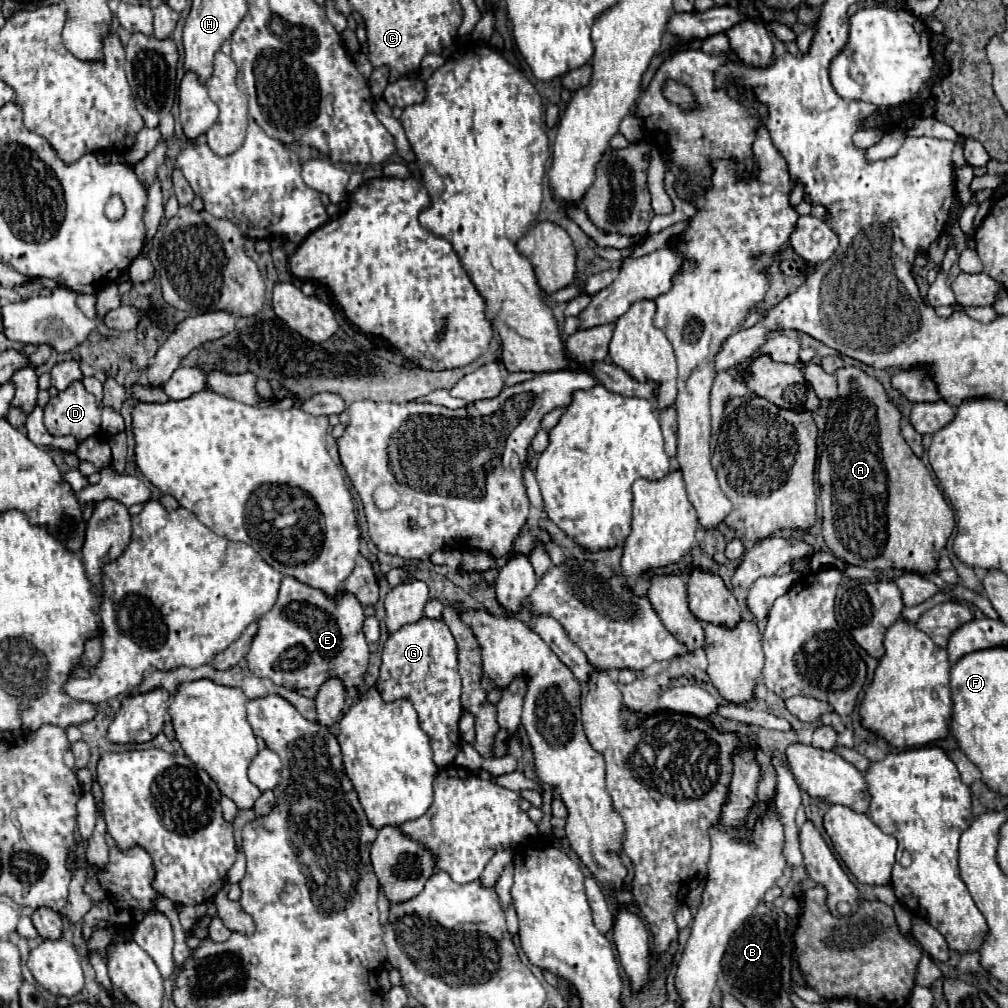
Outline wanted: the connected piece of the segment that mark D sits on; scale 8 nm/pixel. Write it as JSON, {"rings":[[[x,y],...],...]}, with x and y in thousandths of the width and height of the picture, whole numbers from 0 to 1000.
{"rings":[[[72,379],[64,389],[59,389],[55,395],[47,399],[45,407],[45,423],[53,433],[66,433],[72,431],[78,438],[96,431],[100,425],[100,401],[94,397],[92,391],[84,387],[80,379]]]}

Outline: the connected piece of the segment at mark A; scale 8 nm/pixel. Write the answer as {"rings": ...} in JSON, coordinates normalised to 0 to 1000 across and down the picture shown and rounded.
{"rings":[[[838,363],[828,369],[830,395],[820,403],[816,444],[813,452],[813,480],[816,502],[816,534],[828,554],[846,562],[860,563],[896,563],[900,567],[928,567],[932,548],[938,544],[945,524],[947,510],[932,488],[920,462],[906,450],[894,433],[894,407],[882,397],[876,381],[850,363]]]}

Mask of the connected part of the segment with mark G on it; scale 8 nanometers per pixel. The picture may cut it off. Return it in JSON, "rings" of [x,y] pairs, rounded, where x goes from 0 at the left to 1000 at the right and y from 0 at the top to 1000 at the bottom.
{"rings":[[[418,613],[414,619],[406,619],[394,627],[390,627],[382,641],[380,641],[380,657],[378,657],[378,667],[374,673],[374,685],[382,696],[392,696],[394,692],[408,694],[414,708],[416,708],[416,720],[428,734],[430,742],[430,756],[434,760],[443,760],[451,754],[455,742],[457,742],[457,730],[453,724],[459,700],[457,700],[457,671],[453,667],[453,641],[451,633],[441,621],[439,615],[426,615]]]}

